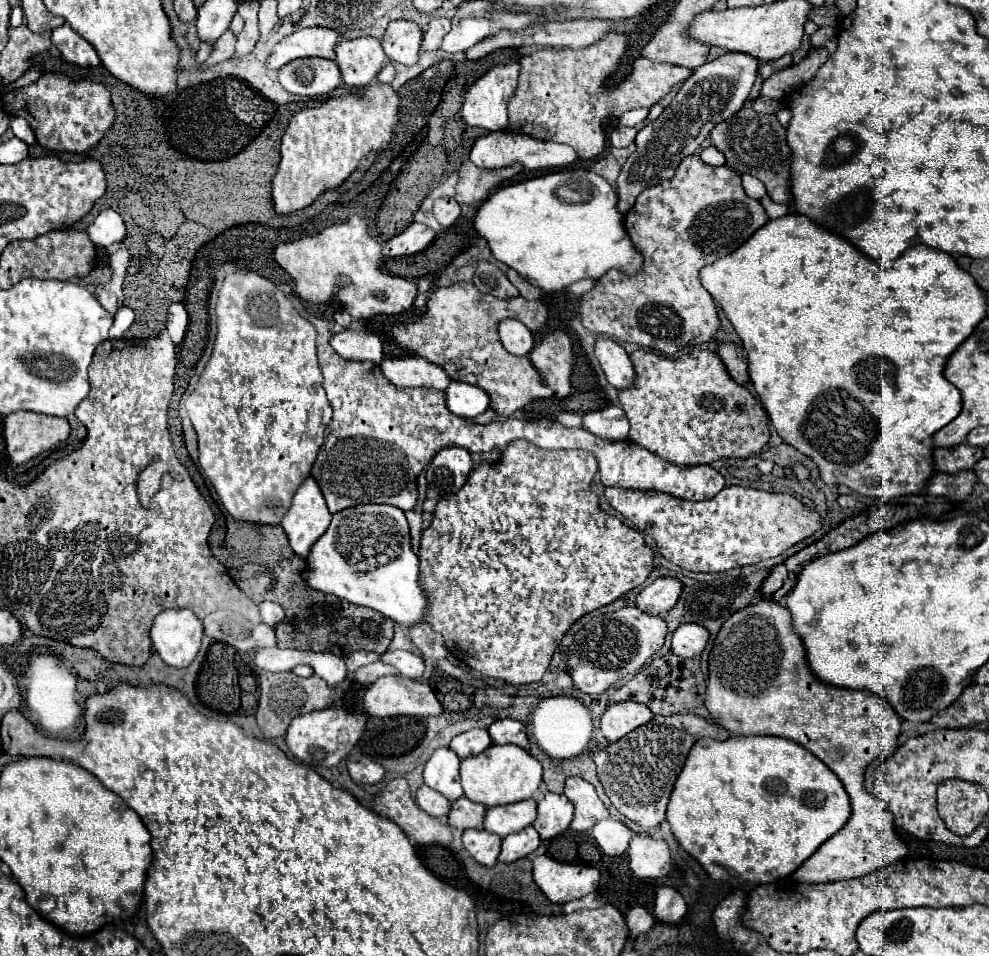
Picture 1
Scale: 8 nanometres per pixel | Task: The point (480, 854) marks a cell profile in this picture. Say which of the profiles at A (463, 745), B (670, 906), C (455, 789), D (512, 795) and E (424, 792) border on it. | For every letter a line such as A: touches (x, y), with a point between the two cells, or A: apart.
A: apart
B: apart
C: apart
D: apart
E: apart

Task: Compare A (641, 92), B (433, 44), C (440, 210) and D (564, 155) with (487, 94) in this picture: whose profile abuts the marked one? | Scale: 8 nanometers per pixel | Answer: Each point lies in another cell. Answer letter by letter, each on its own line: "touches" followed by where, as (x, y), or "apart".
A: touches (512, 96)
B: apart
C: apart
D: touches (498, 131)

